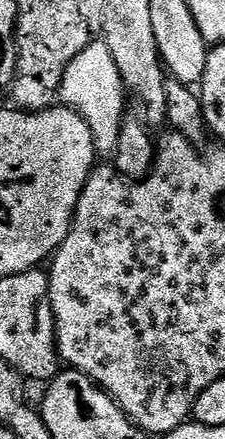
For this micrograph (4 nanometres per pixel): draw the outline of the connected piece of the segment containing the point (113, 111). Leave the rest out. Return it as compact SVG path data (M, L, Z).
M92 45L77 53L77 57L73 57L73 61L65 69L58 98L62 106L70 107L87 122L96 152L113 153L117 149L125 118L123 95L125 96L123 78L117 69L117 61L113 61L113 53L109 53L106 45Z

